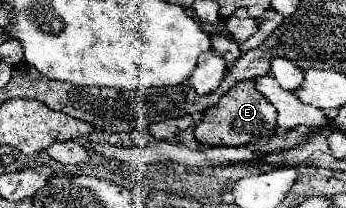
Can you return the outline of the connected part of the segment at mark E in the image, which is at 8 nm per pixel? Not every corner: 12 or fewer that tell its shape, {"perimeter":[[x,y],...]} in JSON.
{"perimeter":[[237,82],[203,114],[195,138],[243,146],[271,138],[275,106]]}

